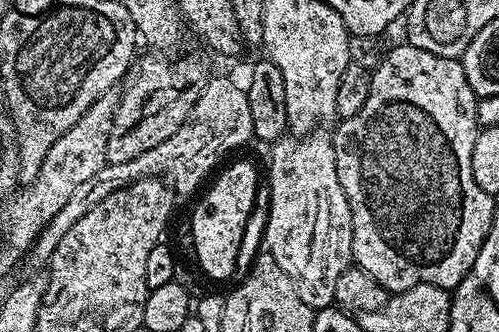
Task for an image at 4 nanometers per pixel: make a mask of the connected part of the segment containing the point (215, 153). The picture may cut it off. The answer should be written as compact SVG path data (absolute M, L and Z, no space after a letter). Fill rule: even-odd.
M226 77L212 78L206 86L198 89L198 98L190 106L190 116L186 122L168 139L164 139L160 147L152 147L152 151L143 153L135 152L129 159L122 159L119 165L108 163L103 169L96 171L92 179L76 187L72 199L68 199L68 203L64 203L64 207L56 211L54 218L48 222L46 228L38 234L34 244L30 246L28 258L30 257L30 265L34 268L31 270L41 270L38 268L41 265L43 268L49 262L60 239L68 235L72 223L76 223L89 209L96 207L96 203L108 199L112 191L123 189L133 181L139 181L145 177L157 177L165 179L179 198L190 196L193 198L203 188L207 178L231 156L229 153L233 149L240 148L241 145L248 144L253 137L252 111L248 108L248 95L245 88L241 84L237 85L236 82L229 81Z

